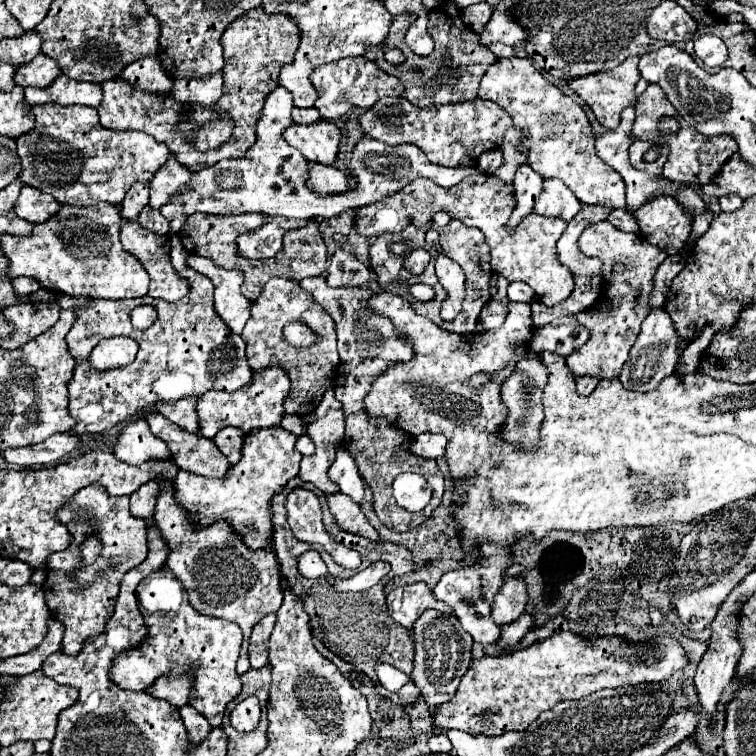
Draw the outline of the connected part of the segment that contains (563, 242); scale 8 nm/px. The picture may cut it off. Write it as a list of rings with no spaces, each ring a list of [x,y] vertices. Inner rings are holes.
[[[588,205],[588,207],[582,207],[582,211],[580,211],[572,221],[568,222],[566,231],[564,231],[562,237],[558,239],[558,261],[560,261],[566,269],[570,269],[570,273],[572,273],[576,285],[574,285],[572,295],[570,295],[568,299],[564,299],[564,303],[560,303],[560,305],[546,307],[546,305],[540,305],[540,303],[532,303],[532,323],[534,323],[536,327],[544,327],[546,323],[554,321],[556,317],[572,315],[572,313],[584,311],[584,309],[588,309],[588,307],[592,307],[592,305],[596,303],[596,299],[598,299],[598,295],[600,295],[600,285],[602,285],[602,277],[600,277],[600,267],[602,267],[602,263],[600,263],[598,259],[586,257],[586,255],[578,249],[578,245],[576,245],[576,241],[578,241],[578,237],[580,237],[580,231],[584,231],[584,227],[588,227],[588,225],[592,225],[592,209],[590,209],[590,205]]]

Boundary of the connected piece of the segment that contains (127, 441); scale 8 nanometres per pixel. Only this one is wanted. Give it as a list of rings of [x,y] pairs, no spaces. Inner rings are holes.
[[[144,419],[130,423],[122,431],[114,445],[114,455],[128,465],[142,465],[150,459],[150,455],[156,455],[156,459],[160,461],[172,461],[168,445],[164,445],[164,441],[150,433],[148,423]]]

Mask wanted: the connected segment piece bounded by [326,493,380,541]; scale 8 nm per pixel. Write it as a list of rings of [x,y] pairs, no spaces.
[[[328,493],[326,501],[330,507],[330,513],[334,515],[334,521],[338,523],[338,527],[342,531],[360,535],[370,541],[380,539],[378,531],[368,523],[368,519],[364,517],[364,513],[360,511],[360,505],[356,505],[356,501],[352,501],[350,497],[344,497],[344,493]]]

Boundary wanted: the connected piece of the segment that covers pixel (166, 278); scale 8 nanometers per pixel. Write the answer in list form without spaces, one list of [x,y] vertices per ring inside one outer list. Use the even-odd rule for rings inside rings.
[[[122,221],[120,241],[122,241],[124,249],[128,253],[132,253],[148,271],[148,275],[150,275],[148,295],[150,297],[164,299],[164,301],[180,301],[180,299],[184,299],[184,295],[188,295],[188,281],[184,281],[170,265],[170,239],[168,237],[144,229],[138,221]]]

